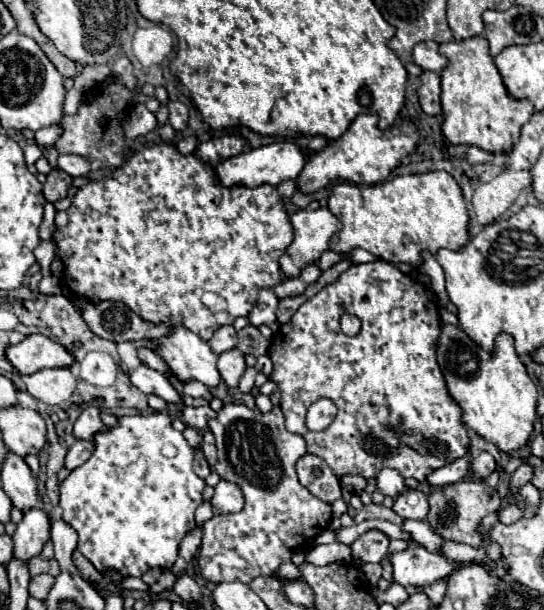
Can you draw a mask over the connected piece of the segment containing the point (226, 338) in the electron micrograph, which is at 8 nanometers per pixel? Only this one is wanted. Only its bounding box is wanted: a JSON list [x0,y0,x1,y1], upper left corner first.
[209,326,237,354]

